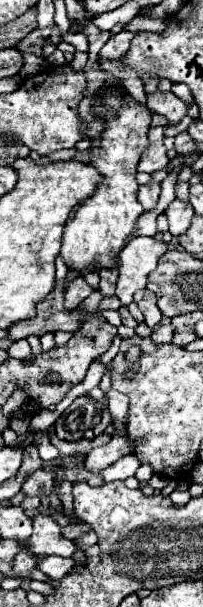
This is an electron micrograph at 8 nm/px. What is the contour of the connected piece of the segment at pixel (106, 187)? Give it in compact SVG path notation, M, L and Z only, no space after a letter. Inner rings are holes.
M116 88L100 92L94 110L106 118L106 130L100 138L92 140L90 162L98 172L102 172L104 180L96 188L94 196L84 200L68 218L60 248L60 256L66 266L80 276L100 272L104 268L118 268L118 256L126 244L126 238L136 232L136 222L144 212L136 200L136 166L144 148L148 148L150 110L136 104L134 98Z

